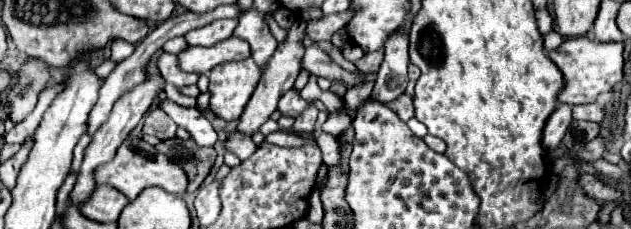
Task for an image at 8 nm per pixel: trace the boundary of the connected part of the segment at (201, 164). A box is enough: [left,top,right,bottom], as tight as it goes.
[155,138,215,194]

